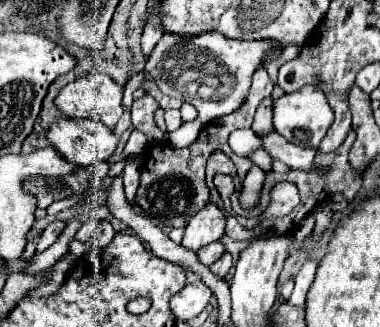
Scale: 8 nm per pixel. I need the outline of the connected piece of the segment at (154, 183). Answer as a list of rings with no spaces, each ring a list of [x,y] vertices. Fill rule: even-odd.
[[[257,69],[257,73],[253,73],[249,97],[245,99],[241,109],[233,111],[233,115],[225,115],[225,117],[219,117],[219,119],[213,119],[211,123],[207,123],[201,129],[195,143],[191,143],[189,147],[183,147],[183,149],[171,147],[167,143],[149,143],[147,151],[145,151],[143,169],[141,169],[141,185],[139,185],[137,195],[135,195],[135,203],[145,211],[145,215],[149,215],[155,221],[169,225],[169,227],[183,227],[209,199],[209,189],[207,189],[207,183],[205,183],[205,163],[207,163],[209,153],[215,151],[215,149],[221,149],[223,153],[227,153],[237,167],[239,179],[245,179],[245,175],[247,175],[245,165],[251,165],[251,161],[231,153],[227,149],[229,147],[227,137],[229,137],[231,131],[239,129],[239,127],[251,127],[259,103],[265,97],[269,97],[271,91],[273,91],[273,83],[269,81],[267,71]]]

